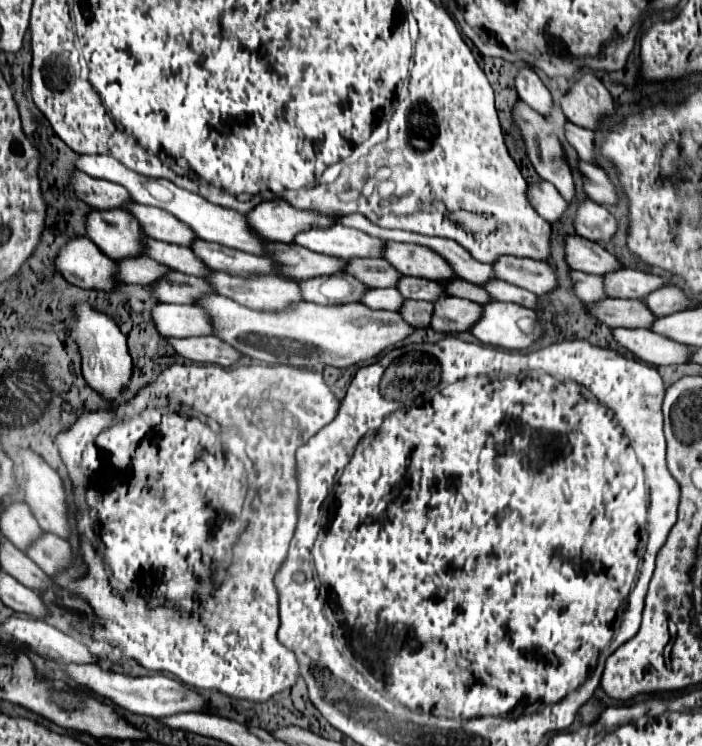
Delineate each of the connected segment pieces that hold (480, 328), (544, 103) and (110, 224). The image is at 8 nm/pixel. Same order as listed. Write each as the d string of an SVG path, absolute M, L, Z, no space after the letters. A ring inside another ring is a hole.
M489 301L481 305L483 313L469 331L481 341L503 349L527 349L539 335L541 325L537 323L531 333L525 333L519 327L519 319L531 317L531 309L517 303Z
M521 67L515 75L515 89L521 101L525 101L531 109L535 109L541 115L549 115L551 111L551 93L543 85L543 81L537 77L537 73L531 67Z
M93 209L85 221L87 237L111 259L121 259L141 253L141 231L137 219L123 209Z

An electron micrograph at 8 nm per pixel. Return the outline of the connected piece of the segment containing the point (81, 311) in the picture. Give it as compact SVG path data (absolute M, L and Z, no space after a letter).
M87 301L75 303L73 311L75 311L73 335L75 335L75 343L79 347L79 355L83 363L83 377L87 385L99 391L105 399L117 399L127 379L131 377L131 355L127 351L127 339L109 315L97 311Z

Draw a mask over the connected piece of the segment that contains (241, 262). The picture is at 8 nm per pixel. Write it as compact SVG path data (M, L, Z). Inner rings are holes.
M201 239L191 241L191 251L209 267L209 269L221 269L227 273L265 273L265 275L275 275L273 273L273 263L267 257L251 255L239 249L229 249L217 243L207 243Z

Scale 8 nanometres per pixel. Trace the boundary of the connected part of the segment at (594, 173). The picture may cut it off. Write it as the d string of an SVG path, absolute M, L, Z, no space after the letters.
M579 161L579 171L583 173L585 181L585 193L589 195L589 199L593 199L595 203L617 203L619 193L617 187L609 181L609 177L605 175L603 169L599 169L597 165Z

